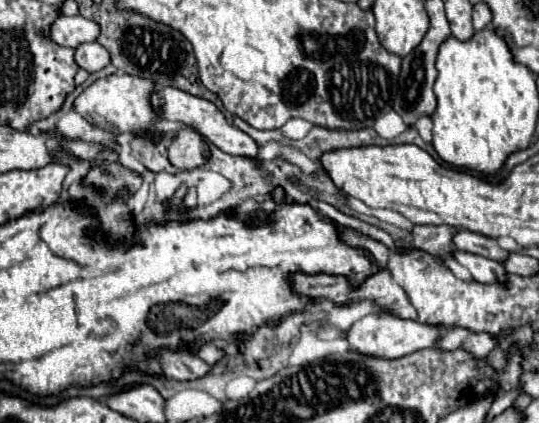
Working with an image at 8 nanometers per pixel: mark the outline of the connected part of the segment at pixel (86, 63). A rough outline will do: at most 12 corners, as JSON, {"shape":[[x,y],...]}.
{"shape":[[95,41],[75,49],[75,63],[95,73],[109,65],[107,49]]}

